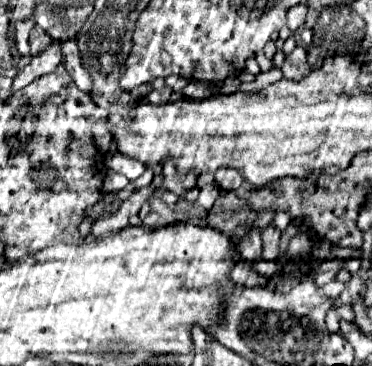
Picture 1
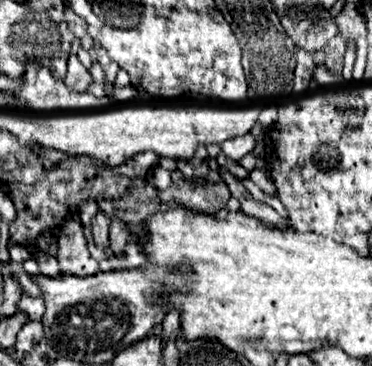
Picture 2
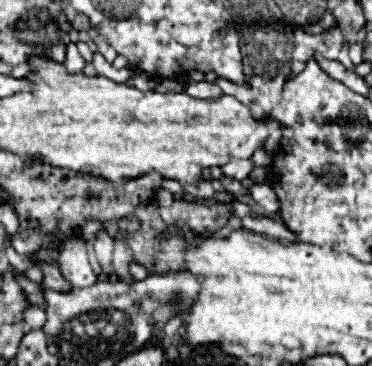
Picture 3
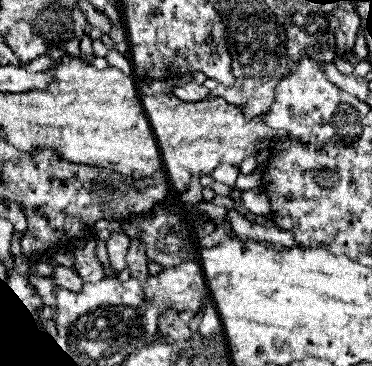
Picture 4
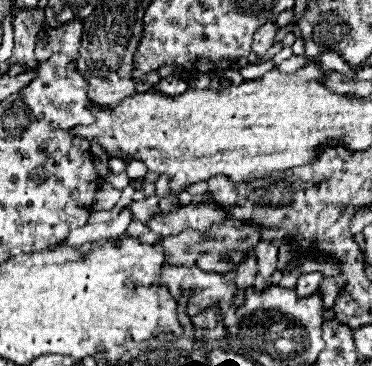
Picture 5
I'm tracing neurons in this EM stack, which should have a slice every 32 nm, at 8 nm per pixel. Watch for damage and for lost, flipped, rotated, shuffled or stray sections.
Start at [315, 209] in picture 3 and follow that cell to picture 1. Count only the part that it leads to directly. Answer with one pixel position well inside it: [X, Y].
[32, 162]

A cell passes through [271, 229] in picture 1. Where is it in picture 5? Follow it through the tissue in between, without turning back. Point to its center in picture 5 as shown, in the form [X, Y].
[266, 253]

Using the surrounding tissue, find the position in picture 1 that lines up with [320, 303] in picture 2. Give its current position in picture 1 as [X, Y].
[50, 313]

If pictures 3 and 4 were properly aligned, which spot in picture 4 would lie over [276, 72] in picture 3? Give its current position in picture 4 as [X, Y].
[268, 75]

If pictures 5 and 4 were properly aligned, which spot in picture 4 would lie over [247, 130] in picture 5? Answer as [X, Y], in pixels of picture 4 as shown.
[134, 126]

